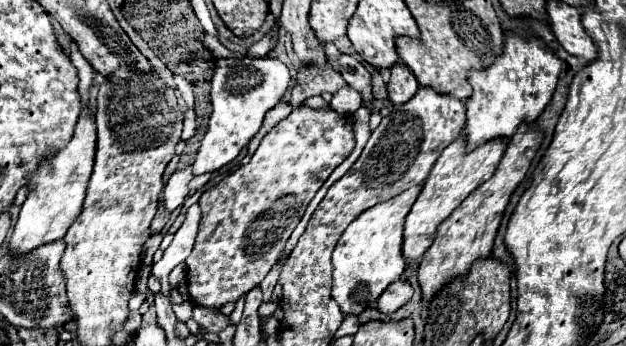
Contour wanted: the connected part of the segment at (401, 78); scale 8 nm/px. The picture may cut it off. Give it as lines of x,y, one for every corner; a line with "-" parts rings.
396,64
392,68
392,76
388,82
388,100
394,106
402,106
406,104
406,100
414,96
416,90
418,90
416,76
404,64

